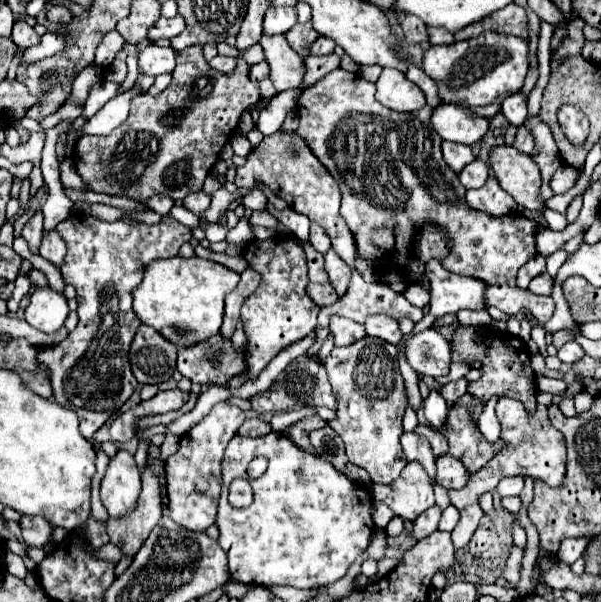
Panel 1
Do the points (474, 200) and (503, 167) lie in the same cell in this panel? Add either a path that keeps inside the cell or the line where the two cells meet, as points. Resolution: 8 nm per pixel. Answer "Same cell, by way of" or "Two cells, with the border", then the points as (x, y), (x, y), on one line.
Two cells, with the border (491, 174), (496, 176), (500, 187), (508, 195), (511, 195), (516, 203), (519, 203), (520, 209)

